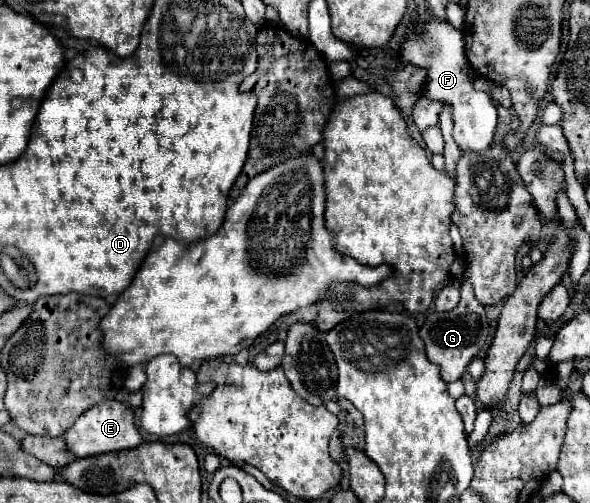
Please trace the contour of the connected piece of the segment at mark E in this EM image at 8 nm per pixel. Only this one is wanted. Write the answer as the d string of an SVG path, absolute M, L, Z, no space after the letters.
M103 401L93 405L87 413L83 413L71 429L63 435L67 449L75 453L77 457L91 457L99 453L109 453L109 451L123 451L123 449L133 449L141 443L141 433L135 427L135 413L131 405L121 403L121 401Z

